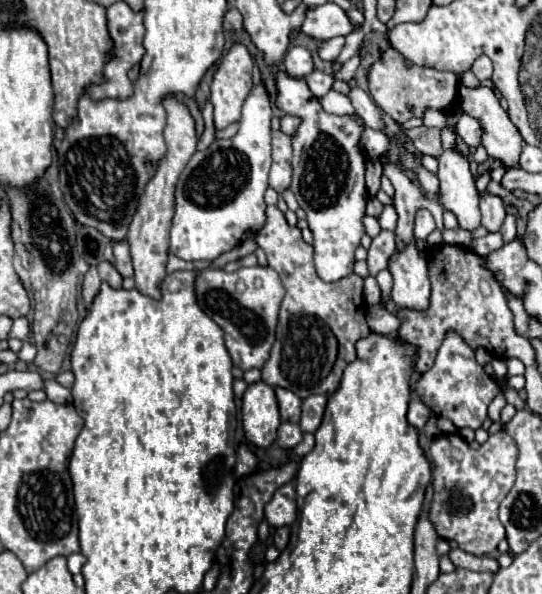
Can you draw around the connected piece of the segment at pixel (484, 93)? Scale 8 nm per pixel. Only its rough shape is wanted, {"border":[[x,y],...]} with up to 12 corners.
{"border":[[458,82],[488,156],[516,168],[522,136],[488,86]]}

